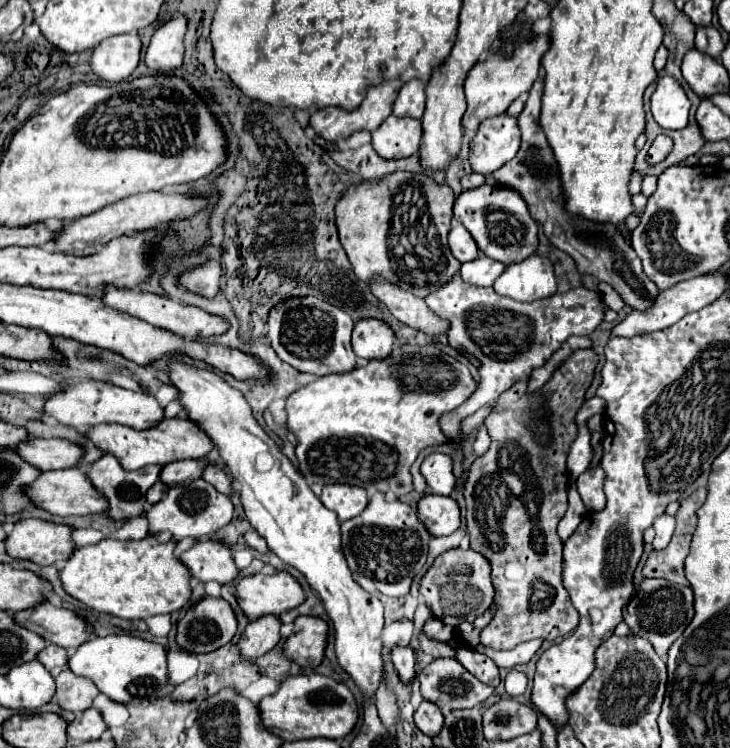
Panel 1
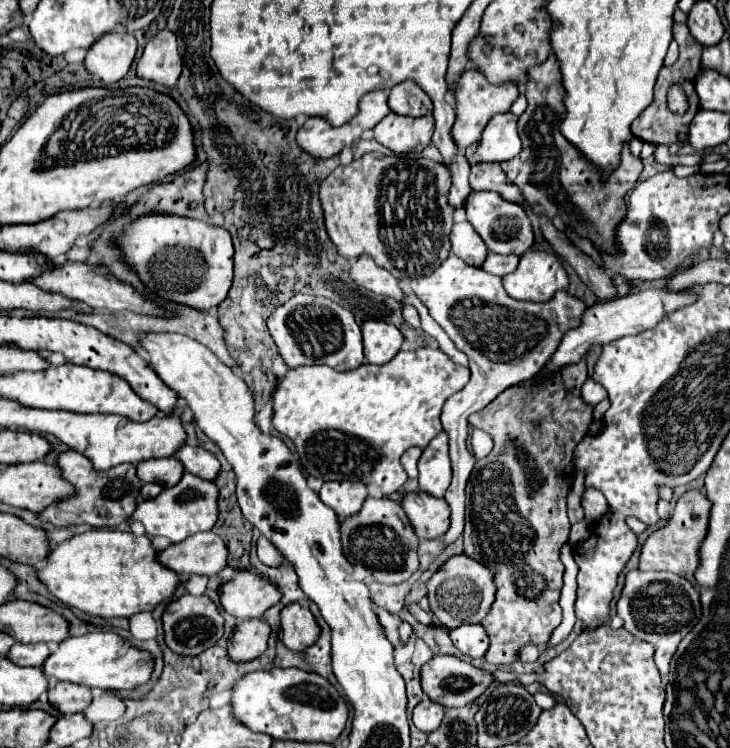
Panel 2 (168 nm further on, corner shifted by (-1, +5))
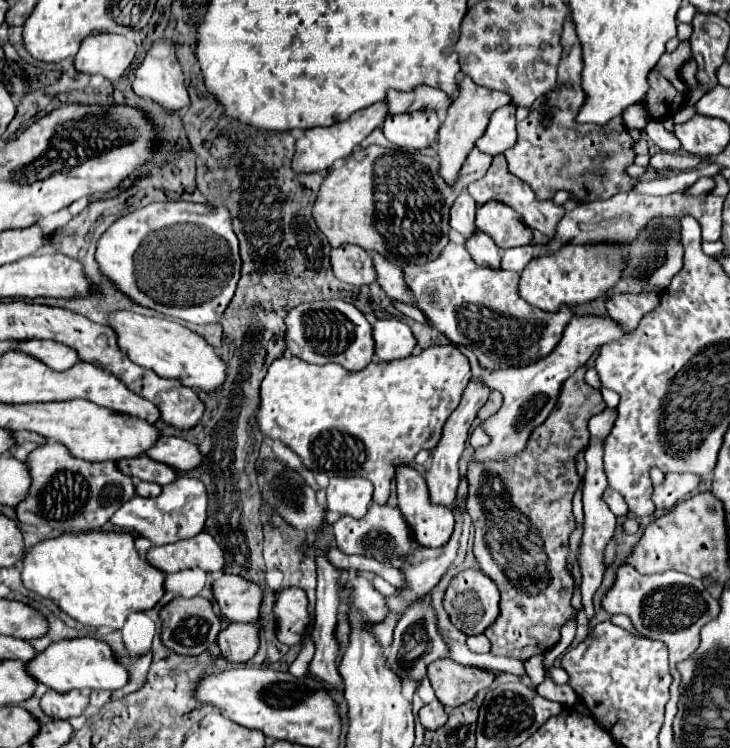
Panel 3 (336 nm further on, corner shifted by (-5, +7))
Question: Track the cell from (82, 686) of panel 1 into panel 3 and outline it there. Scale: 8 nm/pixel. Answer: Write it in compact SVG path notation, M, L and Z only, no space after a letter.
M46 691L40 699L40 707L46 715L54 719L70 719L78 717L88 705L88 697L80 691L66 691L66 695L58 691Z

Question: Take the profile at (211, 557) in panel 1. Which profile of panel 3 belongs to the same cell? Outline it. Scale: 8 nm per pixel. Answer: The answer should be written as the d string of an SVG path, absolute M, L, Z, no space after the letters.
M206 531L198 533L194 539L184 539L182 543L152 547L146 553L146 561L166 573L200 567L208 573L222 571L224 567L224 555L218 543L214 543L214 537Z

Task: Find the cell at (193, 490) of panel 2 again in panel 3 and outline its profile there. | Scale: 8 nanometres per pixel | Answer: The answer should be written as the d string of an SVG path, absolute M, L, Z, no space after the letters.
M178 477L174 483L164 485L158 497L130 499L114 513L110 521L122 529L136 531L138 535L150 539L154 545L166 545L166 543L176 543L180 539L190 539L204 529L206 503L208 503L208 495L202 481L194 477Z

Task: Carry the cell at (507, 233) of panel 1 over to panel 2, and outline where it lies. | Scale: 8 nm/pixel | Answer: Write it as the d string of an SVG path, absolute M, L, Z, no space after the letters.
M470 193L470 201L466 201L466 215L492 253L522 255L534 245L532 225L524 209L520 205L510 205L508 201L502 201L502 197L498 197L496 193Z

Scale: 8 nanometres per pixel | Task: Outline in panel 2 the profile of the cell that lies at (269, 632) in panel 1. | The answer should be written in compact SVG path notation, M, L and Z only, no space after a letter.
M248 619L234 627L228 639L228 657L232 661L252 661L266 651L270 627L264 619Z

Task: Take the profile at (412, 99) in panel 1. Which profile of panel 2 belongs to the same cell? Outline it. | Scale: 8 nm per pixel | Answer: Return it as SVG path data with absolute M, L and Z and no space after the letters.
M404 81L402 85L392 87L388 105L394 113L408 117L422 117L432 113L430 97L422 89L418 89L418 85L414 85L412 81Z

